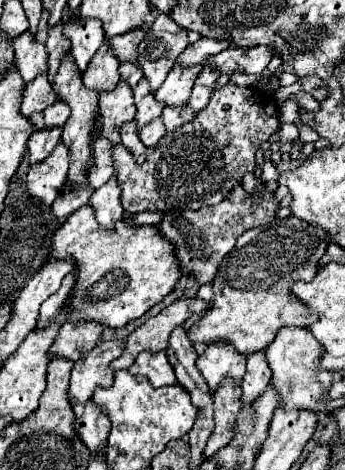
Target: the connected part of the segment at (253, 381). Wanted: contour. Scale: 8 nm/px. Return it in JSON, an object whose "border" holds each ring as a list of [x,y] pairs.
{"border":[[[264,352],[250,354],[248,358],[248,370],[240,382],[242,386],[242,406],[254,404],[270,384],[270,368],[266,366]]]}

